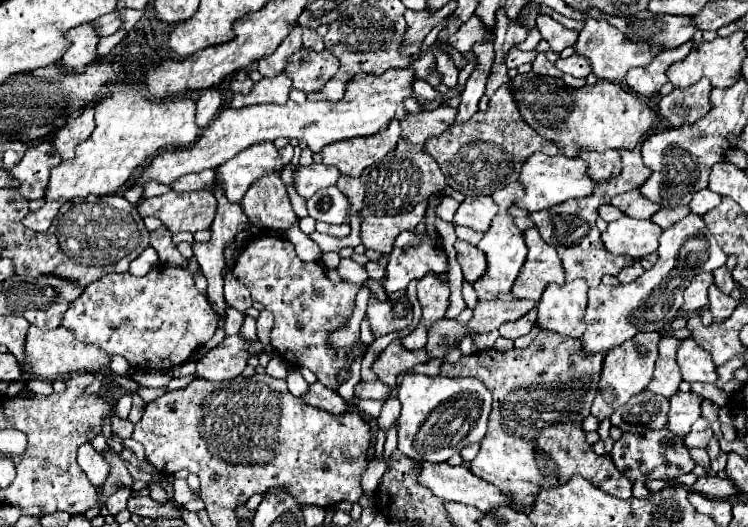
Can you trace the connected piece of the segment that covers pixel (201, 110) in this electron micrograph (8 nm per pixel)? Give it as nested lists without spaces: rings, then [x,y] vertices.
[[[214,87],[206,89],[196,103],[196,125],[204,129],[214,119],[218,107],[220,107],[220,93]]]

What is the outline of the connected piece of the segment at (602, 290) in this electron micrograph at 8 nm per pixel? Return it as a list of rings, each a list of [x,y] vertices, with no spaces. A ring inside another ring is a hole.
[[[686,215],[682,221],[666,229],[660,237],[658,255],[658,263],[628,285],[612,287],[600,283],[598,287],[590,287],[586,309],[588,329],[580,337],[588,353],[598,353],[602,349],[610,351],[640,331],[660,331],[668,327],[668,323],[678,317],[684,303],[682,293],[692,277],[702,271],[714,271],[726,263],[726,253],[718,247],[712,233],[708,233],[708,227],[700,215]]]

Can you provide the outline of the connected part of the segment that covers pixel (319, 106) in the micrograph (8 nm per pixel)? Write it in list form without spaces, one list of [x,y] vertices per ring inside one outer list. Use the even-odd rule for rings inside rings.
[[[388,69],[384,75],[374,77],[374,75],[356,75],[348,83],[344,99],[332,103],[332,101],[306,101],[302,105],[288,101],[286,105],[250,105],[242,109],[224,109],[216,115],[216,119],[204,129],[200,139],[180,151],[162,151],[158,157],[152,159],[152,165],[142,173],[138,179],[140,185],[144,185],[148,179],[158,179],[164,185],[170,185],[174,179],[186,175],[186,173],[198,173],[202,169],[216,169],[220,163],[226,163],[240,151],[248,149],[250,145],[262,143],[262,141],[276,141],[278,137],[288,137],[288,139],[298,139],[306,141],[308,147],[314,153],[320,153],[322,147],[336,143],[336,141],[346,141],[354,137],[372,137],[376,133],[382,133],[388,129],[388,123],[392,119],[402,121],[404,117],[410,115],[410,111],[404,107],[404,99],[416,99],[422,111],[432,111],[438,109],[444,101],[456,97],[462,93],[464,87],[456,85],[450,89],[446,95],[436,97],[436,99],[422,99],[416,97],[412,91],[414,83],[414,71],[412,69]]]

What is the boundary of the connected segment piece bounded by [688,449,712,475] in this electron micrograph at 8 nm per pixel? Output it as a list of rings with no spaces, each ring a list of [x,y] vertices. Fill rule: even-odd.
[[[688,449],[688,453],[692,455],[692,459],[694,459],[698,465],[706,467],[706,469],[710,471],[710,475],[712,475],[712,469],[710,469],[710,457],[708,457],[706,449]]]

